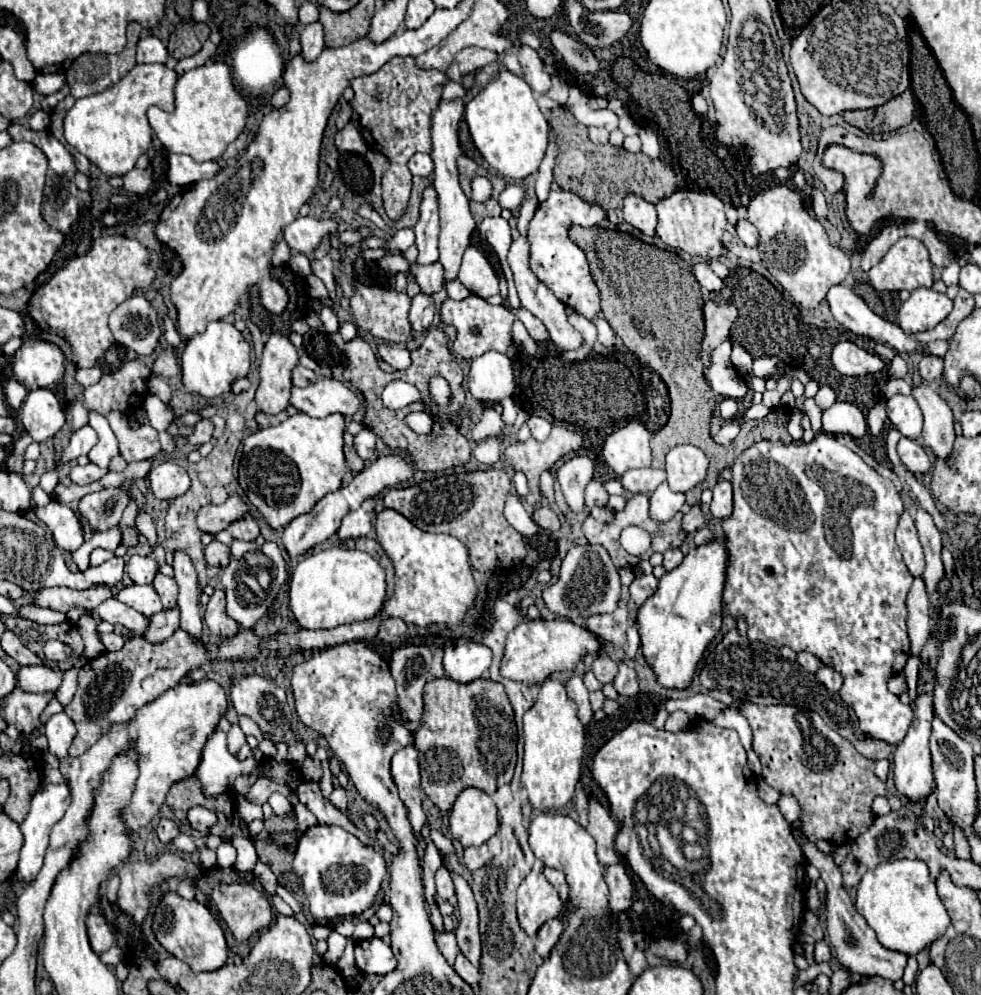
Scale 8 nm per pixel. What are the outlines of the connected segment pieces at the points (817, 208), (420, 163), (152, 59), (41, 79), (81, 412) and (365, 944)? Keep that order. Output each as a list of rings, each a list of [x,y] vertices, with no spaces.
[[[814,184],[814,212],[818,218],[826,218],[828,216],[828,208],[826,208],[826,200],[822,196],[822,190]]]
[[[414,154],[408,162],[408,168],[414,176],[430,176],[434,170],[434,162],[430,154]]]
[[[146,36],[138,42],[136,62],[138,64],[166,64],[168,62],[168,50],[156,36]]]
[[[38,74],[36,80],[32,82],[34,90],[42,96],[48,96],[48,94],[56,94],[58,90],[62,90],[64,86],[64,76],[62,74]]]
[[[76,400],[74,406],[72,406],[72,430],[76,432],[76,430],[80,430],[86,424],[88,424],[88,412],[82,406],[82,400]]]
[[[374,936],[356,942],[356,966],[362,974],[384,976],[396,968],[396,958],[390,946]]]

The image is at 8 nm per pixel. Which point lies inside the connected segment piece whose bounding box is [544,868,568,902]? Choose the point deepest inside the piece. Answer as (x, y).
(556, 877)

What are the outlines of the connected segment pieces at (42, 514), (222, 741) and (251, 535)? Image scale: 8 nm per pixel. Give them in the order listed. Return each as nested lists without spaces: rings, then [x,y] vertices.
[[[50,498],[46,506],[34,506],[34,512],[38,520],[50,528],[58,548],[66,552],[76,552],[84,544],[82,518],[68,504],[62,504],[56,498]]]
[[[216,728],[202,750],[202,760],[198,766],[198,778],[204,786],[206,796],[216,796],[232,788],[234,778],[240,774],[250,774],[258,762],[248,758],[244,762],[236,760],[227,748],[227,735],[220,728]]]
[[[246,516],[234,524],[228,526],[228,532],[236,538],[236,540],[244,540],[244,542],[252,542],[260,536],[260,528],[256,524],[256,520],[252,516]]]

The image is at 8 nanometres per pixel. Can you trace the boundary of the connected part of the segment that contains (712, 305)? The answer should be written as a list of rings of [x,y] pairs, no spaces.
[[[704,298],[704,338],[700,342],[698,358],[704,362],[704,378],[712,366],[712,350],[724,342],[730,334],[730,326],[738,318],[738,308],[732,302],[716,304],[712,298]]]

